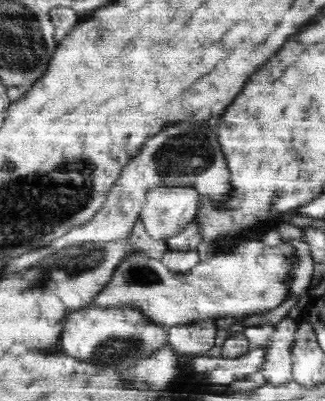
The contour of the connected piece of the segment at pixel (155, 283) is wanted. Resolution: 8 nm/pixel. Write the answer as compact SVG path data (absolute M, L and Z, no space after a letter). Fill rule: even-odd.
M134 227L131 231L131 241L139 245L143 252L132 252L115 272L106 288L91 301L92 306L131 305L137 307L145 317L150 317L155 325L163 325L169 328L179 325L191 324L194 321L216 320L219 317L234 317L244 319L246 315L256 315L262 311L272 311L274 307L282 305L282 301L288 299L290 293L290 281L286 279L286 263L284 263L284 247L278 244L266 246L261 239L246 239L244 243L234 242L234 247L228 249L224 255L211 254L208 260L198 262L190 272L183 274L172 273L161 260L156 259L156 240L140 237L140 231Z

